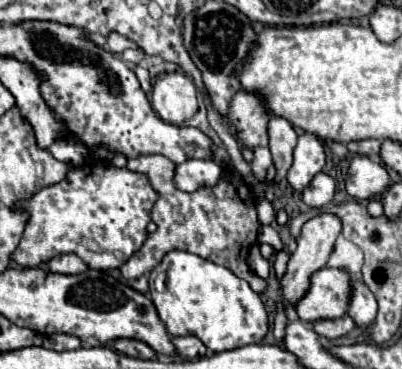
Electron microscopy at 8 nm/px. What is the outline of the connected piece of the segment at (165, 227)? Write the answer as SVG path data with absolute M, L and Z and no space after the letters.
M160 154L138 156L138 158L128 160L126 168L132 172L146 174L152 188L158 194L156 206L152 208L152 222L156 222L158 230L154 234L148 234L142 248L134 252L132 258L120 266L120 272L130 288L134 288L136 292L148 294L148 276L152 268L160 264L160 260L168 252L184 250L200 258L206 258L214 264L226 266L236 276L246 280L256 294L266 292L266 280L256 276L248 266L248 250L256 242L258 232L262 228L258 220L258 212L256 212L256 200L248 186L246 186L246 198L240 196L240 188L244 188L244 180L234 168L226 168L230 172L224 172L216 186L206 188L206 190L196 190L190 194L180 192L174 186L172 182L174 164L166 156L160 156Z

